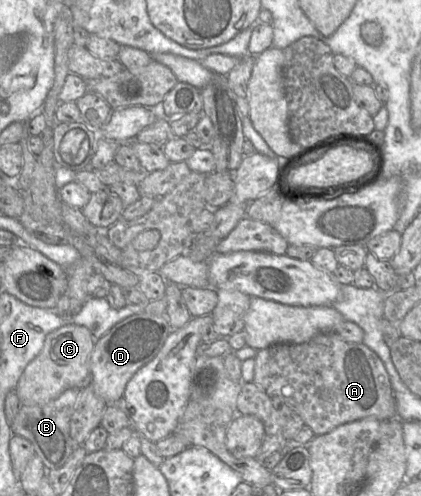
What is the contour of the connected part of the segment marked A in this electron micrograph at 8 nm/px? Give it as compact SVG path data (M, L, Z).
M335 332L318 334L301 344L280 343L259 350L255 357L253 383L261 387L270 398L282 399L299 414L315 436L367 417L378 420L397 418L391 381L382 360L363 342L346 342Z

